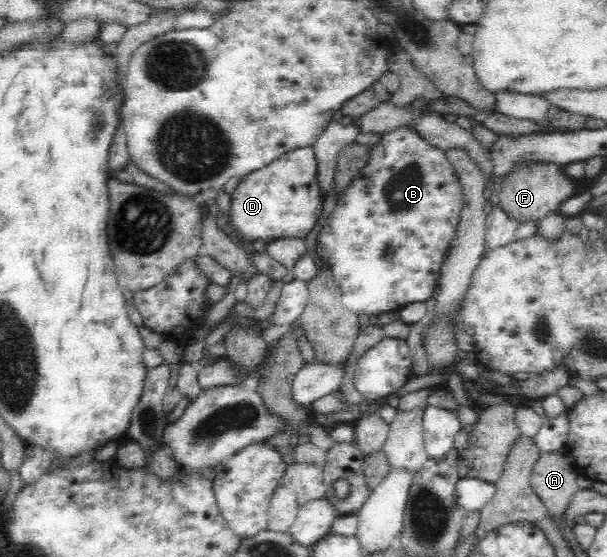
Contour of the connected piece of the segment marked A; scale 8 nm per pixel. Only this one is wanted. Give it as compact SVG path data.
M561 449L553 454L540 454L532 469L533 492L538 494L549 515L561 516L578 489L574 460Z

